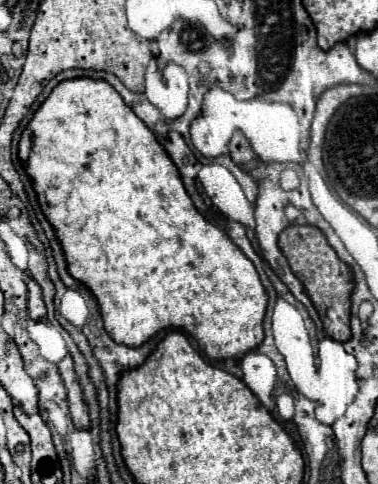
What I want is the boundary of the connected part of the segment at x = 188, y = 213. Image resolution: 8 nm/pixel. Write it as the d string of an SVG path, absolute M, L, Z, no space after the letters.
M74 78L74 80L60 82L50 92L46 102L38 108L38 112L30 120L28 128L24 130L22 140L18 144L18 156L34 182L34 190L38 194L38 202L40 202L46 218L56 228L58 240L64 248L64 256L66 256L70 274L76 280L80 280L82 284L86 284L92 290L92 294L96 296L100 312L102 312L104 328L112 340L118 340L118 344L130 344L132 348L138 348L144 342L148 342L154 334L158 334L160 330L178 328L178 330L188 332L200 344L200 348L206 352L206 356L210 360L242 358L246 352L252 352L262 344L262 340L264 340L262 320L264 320L266 306L268 306L268 292L262 286L254 264L244 256L244 252L230 240L230 236L224 230L216 228L214 224L206 222L200 216L200 212L194 208L190 196L184 190L182 178L180 178L174 162L168 158L168 154L164 152L164 148L160 146L156 136L150 132L150 128L124 104L122 96L118 96L118 92L114 92L114 88L110 84L106 84L104 80L90 80L90 78Z

